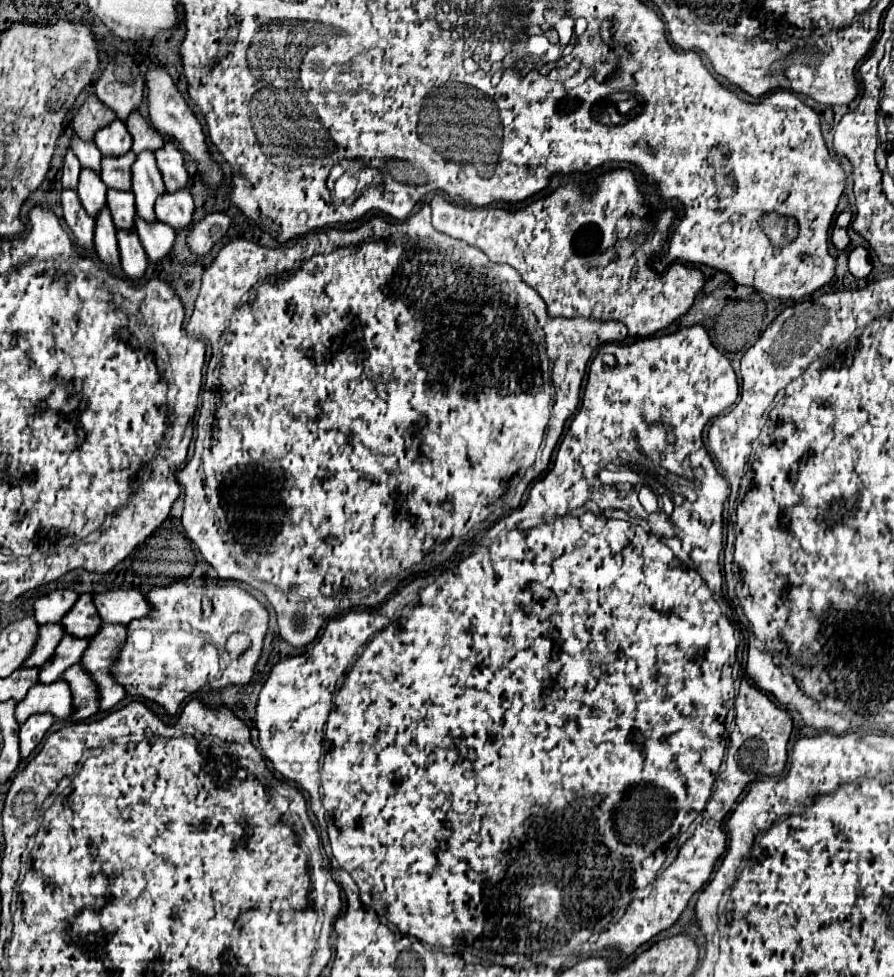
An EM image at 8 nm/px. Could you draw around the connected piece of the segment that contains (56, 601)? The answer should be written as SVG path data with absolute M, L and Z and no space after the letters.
M55 589L47 595L41 595L33 603L33 617L37 625L45 623L59 623L63 613L71 609L71 605L77 601L77 593L71 589Z

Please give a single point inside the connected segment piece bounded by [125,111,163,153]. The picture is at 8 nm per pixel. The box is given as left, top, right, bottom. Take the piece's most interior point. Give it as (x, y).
(144, 136)

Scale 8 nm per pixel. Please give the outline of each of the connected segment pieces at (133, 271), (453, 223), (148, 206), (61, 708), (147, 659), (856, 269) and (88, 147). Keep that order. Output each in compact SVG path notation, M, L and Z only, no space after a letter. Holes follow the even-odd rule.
M117 231L117 243L119 243L119 257L121 257L121 267L127 277L139 279L143 277L147 269L147 255L143 253L141 241L135 231Z
M617 169L595 181L593 197L587 197L583 187L572 180L519 211L459 207L435 195L431 201L433 227L473 247L477 245L493 263L511 265L521 279L541 295L551 317L615 319L627 325L631 337L649 337L687 313L695 295L703 289L705 277L699 269L689 269L679 263L669 265L663 273L653 271L647 257L661 251L675 213L665 209L657 221L651 221L637 185L631 171ZM632 214L641 219L645 217L645 221L641 221L645 231L638 237L643 247L615 247L617 239L630 239L632 227L627 218Z
M143 151L137 155L131 167L131 191L135 195L137 215L145 221L155 221L155 197L163 191L163 177L159 177L159 169L155 165L155 155L151 151Z
M55 681L51 685L35 685L27 697L15 707L15 721L23 725L35 713L51 713L55 719L65 719L73 713L71 691L67 683Z
M171 583L165 587L151 589L149 593L145 593L145 599L153 611L141 619L133 619L127 625L127 639L115 663L109 669L115 681L125 689L127 697L153 701L165 711L165 715L175 717L179 705L195 693L215 693L227 685L247 685L251 681L255 665L263 651L263 639L269 629L269 611L253 595L249 595L245 589L235 585L197 587L187 583ZM205 597L211 603L211 611L203 611ZM237 631L249 635L251 647L243 655L239 655L239 659L233 659L225 649L225 641L229 639L231 633Z
M863 247L851 249L849 257L847 257L847 265L849 265L851 275L855 275L855 277L867 277L871 273L871 263L869 263L867 249L863 249Z
M77 135L71 137L71 151L77 155L83 167L95 169L99 173L99 161L101 161L101 151L93 141L83 141Z

